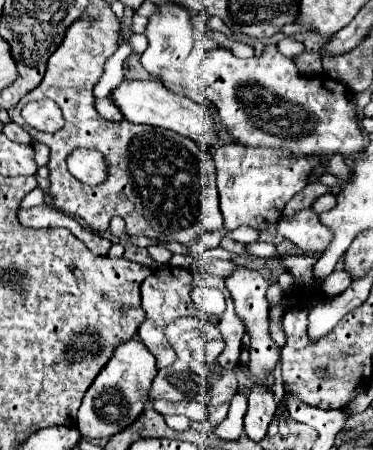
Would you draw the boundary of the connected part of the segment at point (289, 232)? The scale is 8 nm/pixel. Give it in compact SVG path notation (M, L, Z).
M303 210L291 220L279 220L279 234L299 246L305 254L321 254L333 240L333 232L321 224L313 210Z

